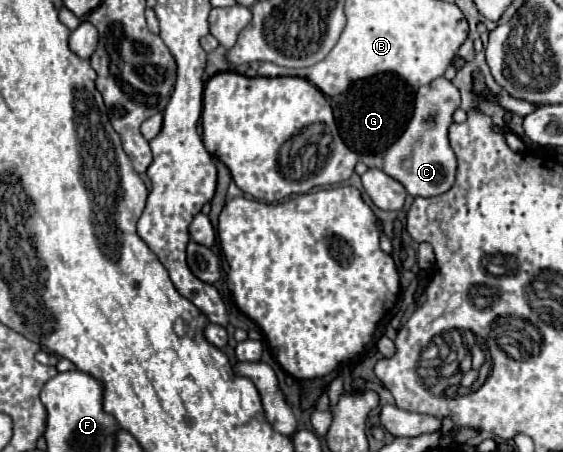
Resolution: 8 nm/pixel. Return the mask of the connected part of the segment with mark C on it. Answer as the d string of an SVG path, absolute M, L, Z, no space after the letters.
M444 76L418 88L412 120L408 122L404 134L384 152L384 166L382 166L382 170L390 178L398 180L410 196L432 198L452 188L456 174L456 154L448 142L448 128L452 124L452 114L458 106L460 106L460 92Z

